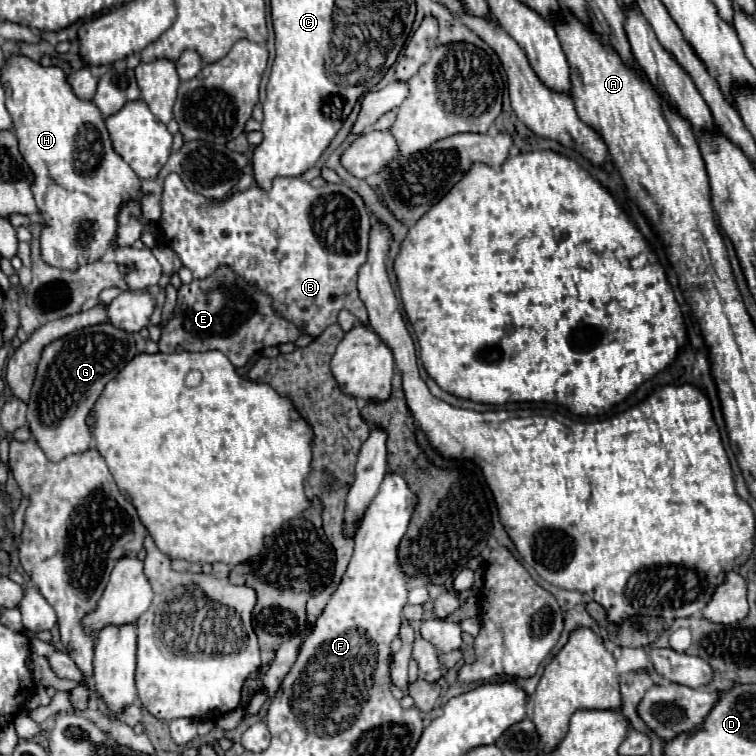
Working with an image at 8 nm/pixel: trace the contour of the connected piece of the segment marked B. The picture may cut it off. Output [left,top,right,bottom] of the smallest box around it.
[158,173,372,339]

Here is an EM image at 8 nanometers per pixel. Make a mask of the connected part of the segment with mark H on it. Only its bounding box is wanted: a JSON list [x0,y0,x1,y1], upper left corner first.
[2,55,144,271]

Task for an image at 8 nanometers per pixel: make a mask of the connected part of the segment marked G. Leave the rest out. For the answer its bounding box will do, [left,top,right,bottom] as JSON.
[26,323,134,463]

